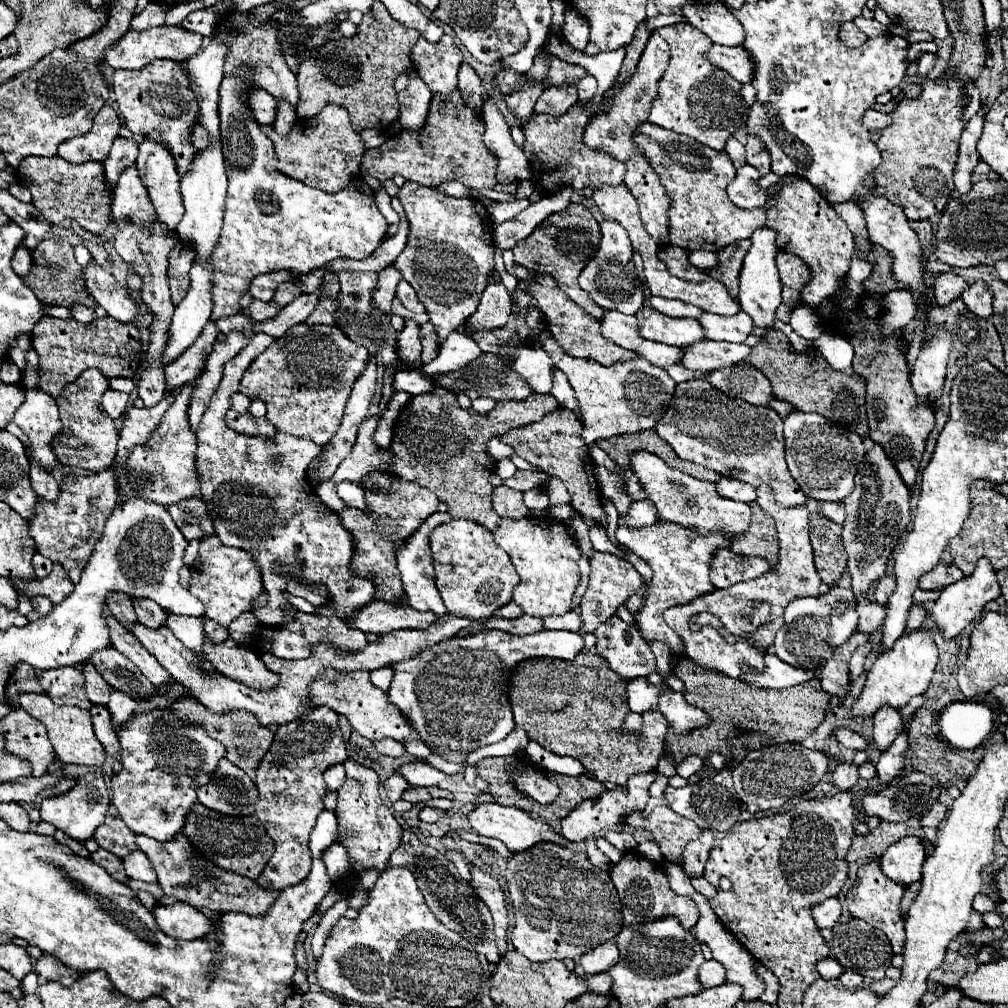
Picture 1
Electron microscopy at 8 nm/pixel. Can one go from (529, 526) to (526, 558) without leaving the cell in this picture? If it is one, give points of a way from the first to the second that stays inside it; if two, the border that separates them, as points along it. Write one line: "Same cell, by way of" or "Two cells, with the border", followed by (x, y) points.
Same cell, by way of (529, 542)

